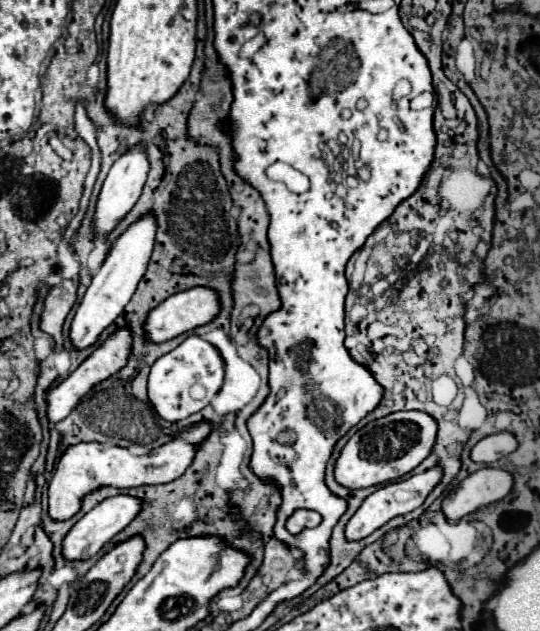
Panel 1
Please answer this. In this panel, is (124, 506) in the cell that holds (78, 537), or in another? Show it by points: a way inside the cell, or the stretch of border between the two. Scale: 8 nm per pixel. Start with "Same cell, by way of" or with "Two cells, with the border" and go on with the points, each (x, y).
Same cell, by way of (96, 516)

